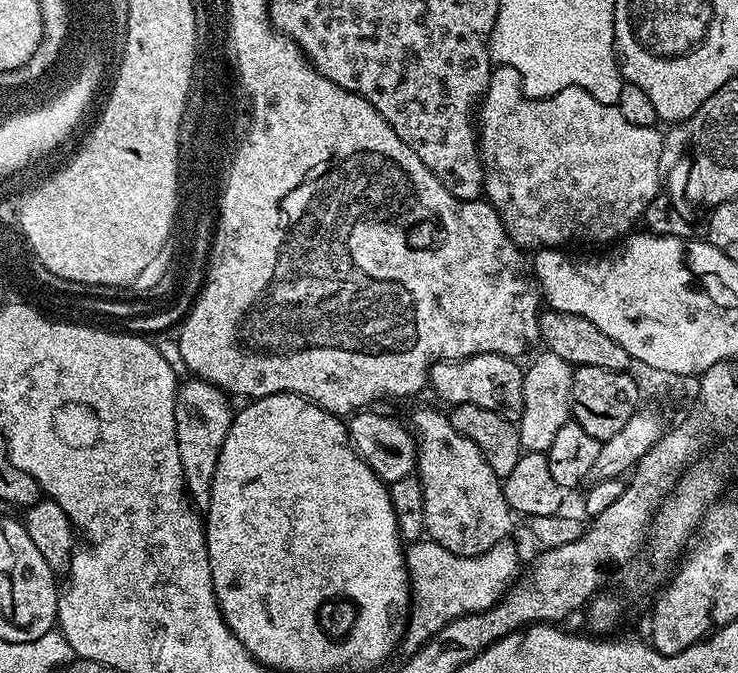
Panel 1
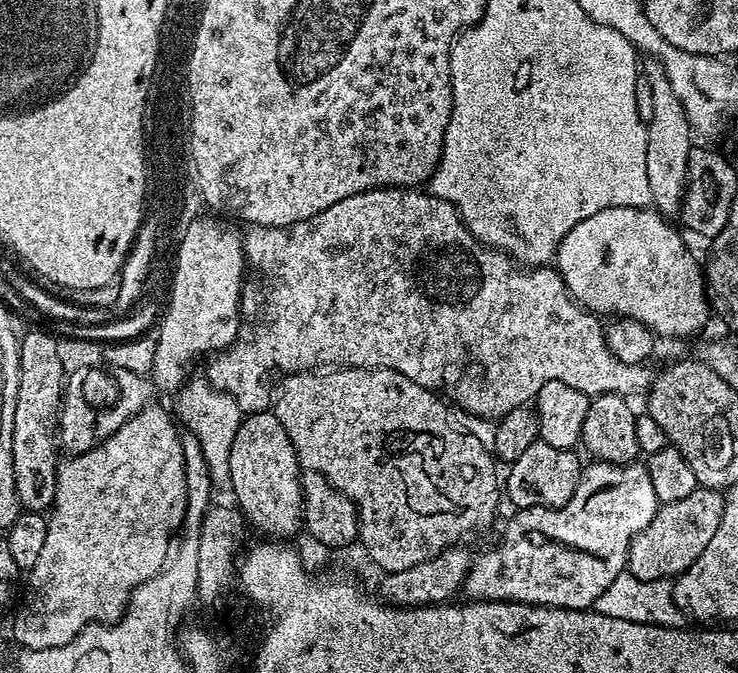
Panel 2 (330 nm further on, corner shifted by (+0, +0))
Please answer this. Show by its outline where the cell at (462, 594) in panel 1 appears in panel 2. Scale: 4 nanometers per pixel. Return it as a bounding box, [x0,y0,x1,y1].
[463,462,658,610]

